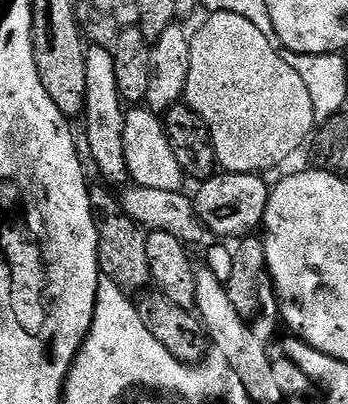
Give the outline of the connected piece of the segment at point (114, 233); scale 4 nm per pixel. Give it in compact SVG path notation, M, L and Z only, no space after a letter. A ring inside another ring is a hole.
M101 187L90 188L92 218L98 239L99 273L103 277L114 280L122 292L127 294L141 293L151 283L148 252L146 250L147 233L139 228L130 215L123 210L119 197L113 196L110 193L113 191L109 187ZM145 284L147 285L145 286Z

